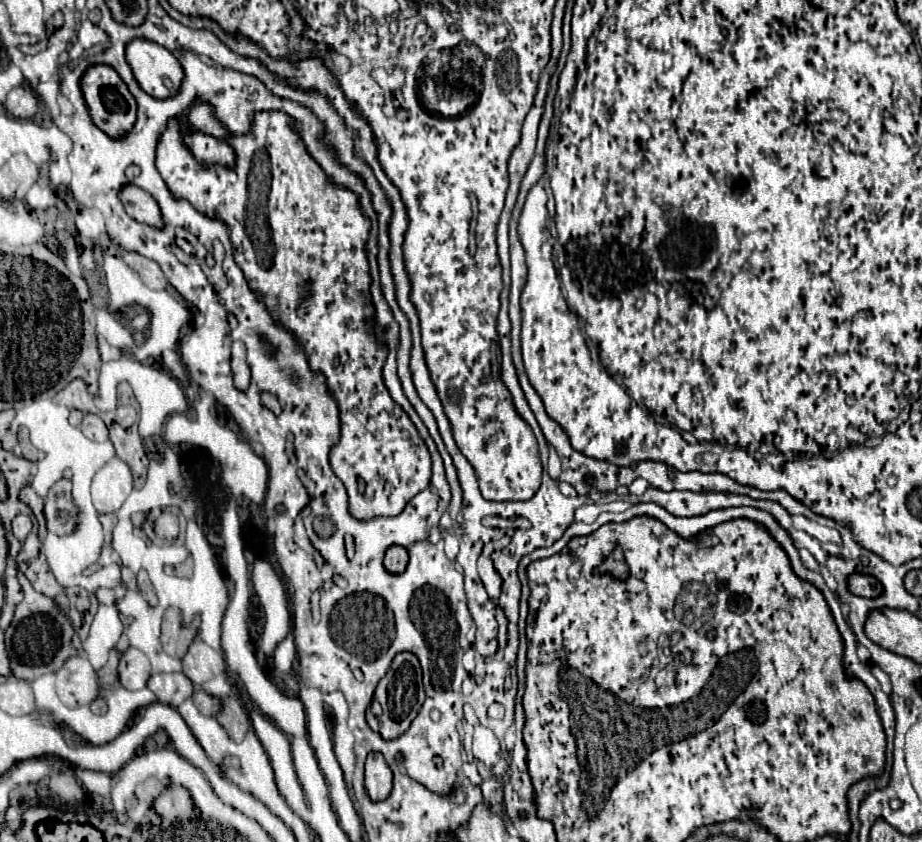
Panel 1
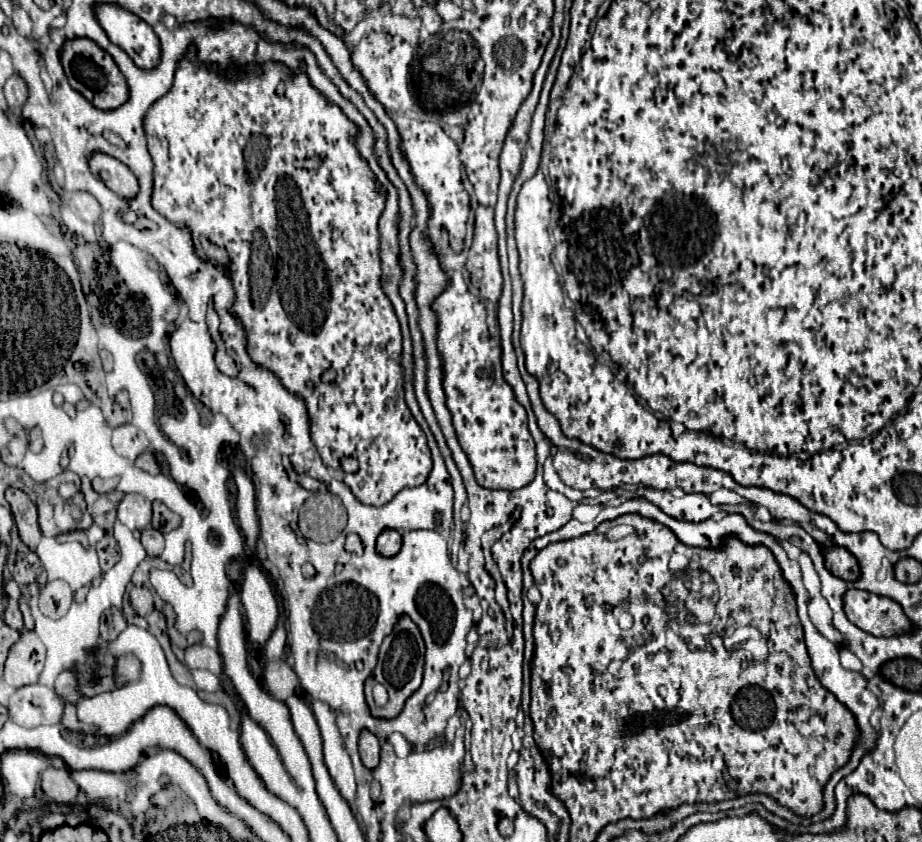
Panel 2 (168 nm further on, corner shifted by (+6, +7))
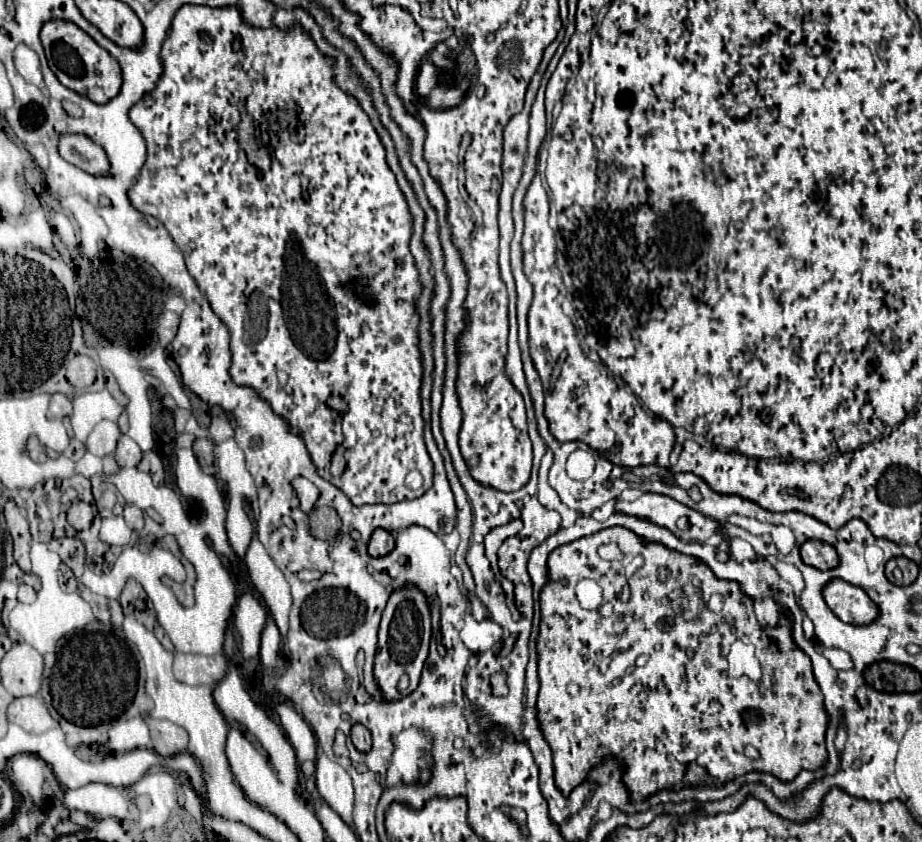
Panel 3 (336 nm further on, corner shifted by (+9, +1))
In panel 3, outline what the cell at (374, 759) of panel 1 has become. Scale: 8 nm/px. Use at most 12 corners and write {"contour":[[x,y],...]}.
{"contour":[[363,724],[351,728],[357,750],[369,752],[371,732]]}

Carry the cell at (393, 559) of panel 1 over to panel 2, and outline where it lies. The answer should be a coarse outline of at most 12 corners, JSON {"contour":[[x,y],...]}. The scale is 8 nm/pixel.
{"contour":[[384,530],[378,536],[376,552],[396,556],[402,536],[396,530]]}

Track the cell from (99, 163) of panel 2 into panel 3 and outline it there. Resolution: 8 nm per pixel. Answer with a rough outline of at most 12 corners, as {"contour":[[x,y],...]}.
{"contour":[[63,134],[59,154],[89,174],[109,170],[105,150],[85,134]]}

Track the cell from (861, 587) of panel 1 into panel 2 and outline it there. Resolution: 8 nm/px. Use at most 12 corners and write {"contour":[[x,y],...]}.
{"contour":[[824,548],[826,568],[848,582],[860,578],[858,560],[848,550]]}

